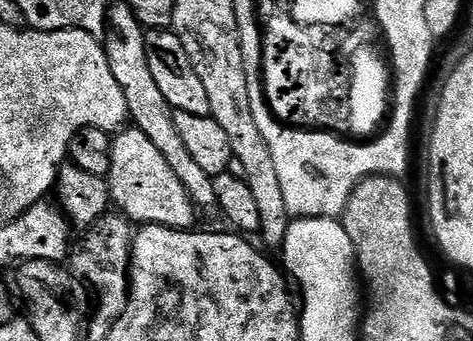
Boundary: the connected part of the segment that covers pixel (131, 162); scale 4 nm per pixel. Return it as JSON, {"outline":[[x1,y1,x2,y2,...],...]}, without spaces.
{"outline":[[126,126,113,136,111,170,107,177,109,198,116,211,137,226,158,224,168,228,189,230,199,215,199,209,187,194,175,170,167,166,167,158,159,154,155,142,143,130]]}

